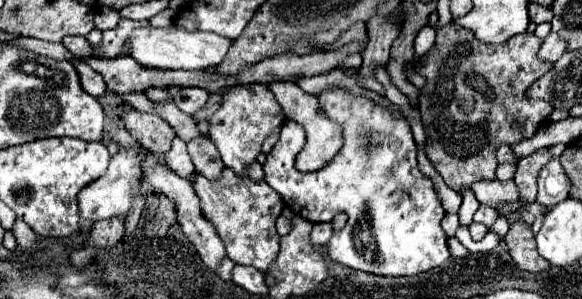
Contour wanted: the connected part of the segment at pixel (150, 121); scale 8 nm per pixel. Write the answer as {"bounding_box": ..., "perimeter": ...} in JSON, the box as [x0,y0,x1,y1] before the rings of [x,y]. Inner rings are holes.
{"bounding_box":[123,111,175,153],"perimeter":[[[125,111],[123,113],[125,129],[141,141],[141,145],[153,153],[167,153],[171,149],[171,141],[175,137],[175,131],[167,121],[163,121],[159,115],[141,113],[141,111]]]}

